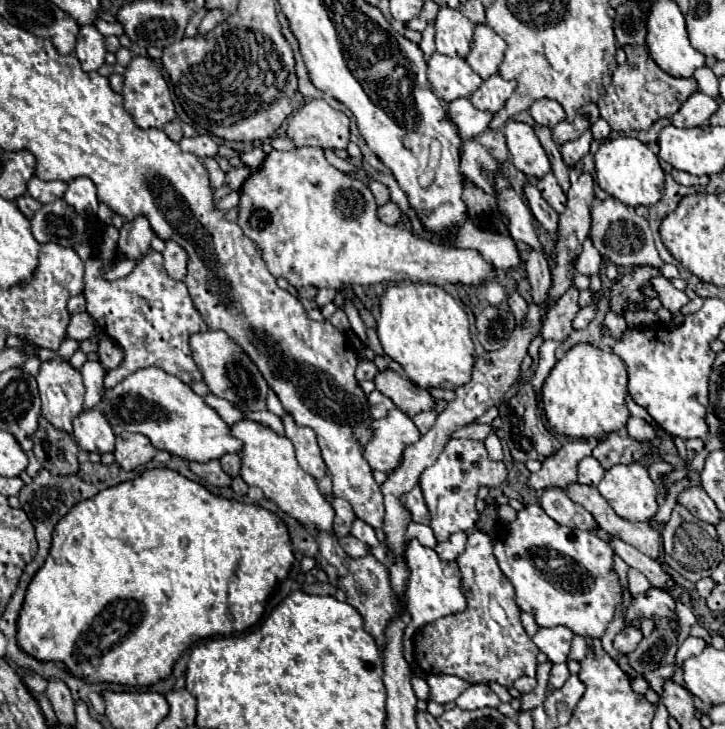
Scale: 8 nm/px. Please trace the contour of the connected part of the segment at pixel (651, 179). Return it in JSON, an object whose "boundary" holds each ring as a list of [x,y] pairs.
{"boundary":[[[615,138],[609,142],[603,142],[595,154],[595,166],[597,166],[597,180],[599,186],[621,200],[627,206],[651,206],[661,200],[665,190],[665,172],[659,166],[659,158],[649,150],[647,144],[639,142],[637,138]]]}

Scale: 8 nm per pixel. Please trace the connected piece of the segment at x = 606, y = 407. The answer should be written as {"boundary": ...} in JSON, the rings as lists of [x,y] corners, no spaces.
{"boundary":[[[577,344],[549,372],[541,400],[549,426],[569,438],[599,438],[625,428],[627,410],[627,370],[623,360],[591,344]]]}

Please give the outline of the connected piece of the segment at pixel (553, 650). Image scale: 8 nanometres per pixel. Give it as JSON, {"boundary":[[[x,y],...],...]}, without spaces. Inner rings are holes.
{"boundary":[[[565,626],[555,628],[539,628],[539,632],[533,636],[533,642],[537,648],[549,656],[551,662],[567,662],[569,650],[571,650],[573,634]]]}

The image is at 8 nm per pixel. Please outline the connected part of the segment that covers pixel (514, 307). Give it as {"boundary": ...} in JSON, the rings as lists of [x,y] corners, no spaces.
{"boundary":[[[513,292],[509,296],[509,308],[511,308],[513,316],[515,316],[515,322],[521,326],[523,320],[525,320],[525,314],[527,314],[527,302],[519,296],[519,292]]]}

